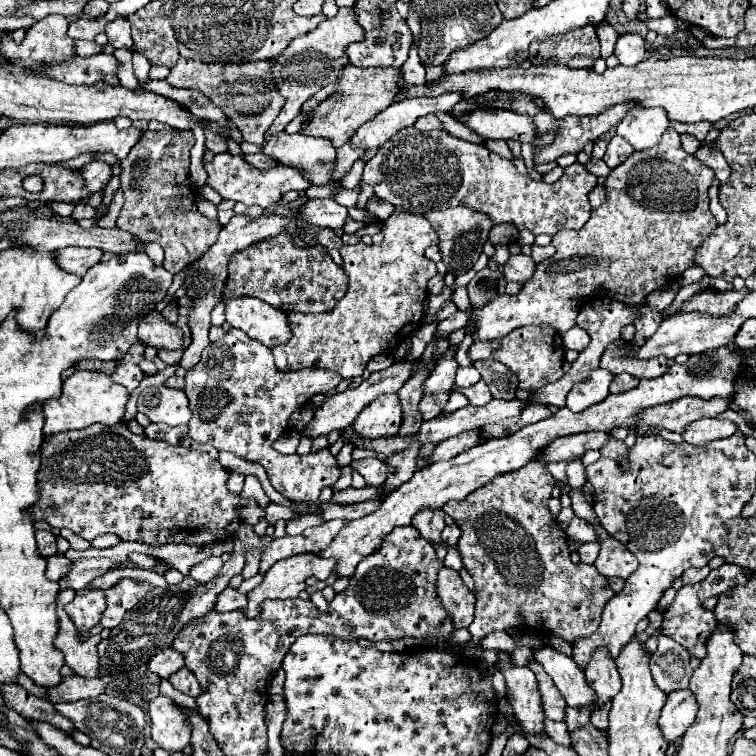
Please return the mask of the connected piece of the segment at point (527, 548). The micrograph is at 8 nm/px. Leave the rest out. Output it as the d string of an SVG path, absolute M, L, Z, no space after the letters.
M535 460L519 470L497 476L495 480L491 480L491 484L485 484L483 488L467 496L467 500L451 500L451 504L443 508L443 512L449 514L461 528L457 550L463 558L463 566L475 580L475 620L469 626L471 642L464 645L464 653L468 658L481 658L481 638L495 630L515 628L519 632L553 634L573 644L573 640L591 636L599 626L603 606L613 596L613 590L607 584L607 578L599 576L595 566L571 562L567 534L561 530L559 524L553 524L555 520L549 510L553 486L555 478L547 472L543 462Z

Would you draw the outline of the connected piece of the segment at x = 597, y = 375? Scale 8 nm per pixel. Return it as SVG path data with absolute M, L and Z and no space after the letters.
M597 368L595 372L591 372L591 376L587 380L583 380L571 388L571 392L567 394L567 408L573 412L581 412L587 406L605 400L609 394L611 380L613 380L611 372Z

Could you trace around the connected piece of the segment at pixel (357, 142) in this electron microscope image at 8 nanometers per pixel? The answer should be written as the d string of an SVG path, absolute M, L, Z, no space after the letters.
M447 92L443 96L421 96L421 98L405 98L403 102L393 102L389 108L379 112L373 120L365 122L353 136L351 144L355 148L379 148L389 140L397 130L405 126L413 126L419 116L433 112L447 112L451 104L457 104L463 98L461 92Z

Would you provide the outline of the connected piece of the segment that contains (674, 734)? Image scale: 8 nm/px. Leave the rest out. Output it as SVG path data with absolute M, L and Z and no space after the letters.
M677 690L667 696L667 704L663 706L659 718L659 728L669 744L677 744L677 740L687 732L697 716L697 708L699 706L689 690Z

